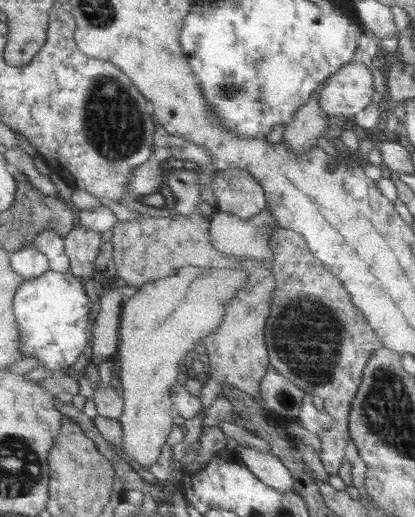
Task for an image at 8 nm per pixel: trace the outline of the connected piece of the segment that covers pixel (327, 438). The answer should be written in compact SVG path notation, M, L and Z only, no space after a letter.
M280 227L271 237L271 248L275 252L273 269L279 280L279 292L275 294L275 308L273 308L267 329L266 339L270 348L270 360L281 374L303 388L303 392L323 399L323 411L337 421L333 427L319 434L320 460L329 475L337 475L344 458L352 453L347 437L350 435L350 408L362 384L363 368L366 368L371 353L383 347L384 344L371 328L366 316L351 300L351 296L343 290L339 278L335 278L335 275L331 274L331 271L327 270L327 267L323 266L323 263L310 252L303 234L293 229Z

